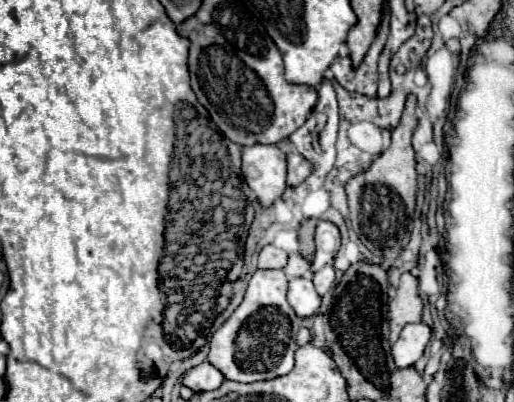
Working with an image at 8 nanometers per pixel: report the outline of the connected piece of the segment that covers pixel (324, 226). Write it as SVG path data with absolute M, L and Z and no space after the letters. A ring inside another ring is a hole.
M318 220L316 228L316 256L312 260L314 270L320 270L324 264L332 264L340 248L340 232L330 220Z

